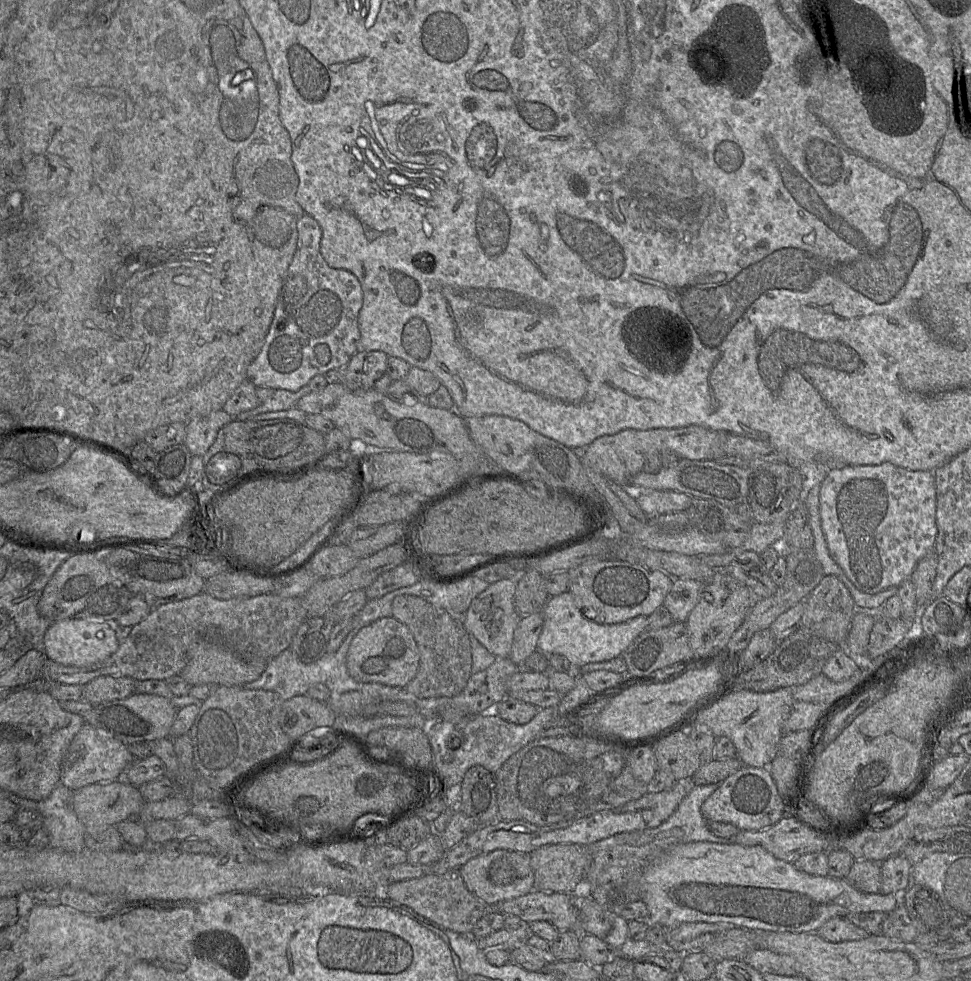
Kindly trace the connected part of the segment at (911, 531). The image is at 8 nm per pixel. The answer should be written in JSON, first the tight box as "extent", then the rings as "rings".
{"extent":[819,462,938,593],"rings":[[[890,462],[837,468],[821,483],[819,503],[829,553],[864,593],[898,587],[911,577],[917,563],[934,551],[938,529],[931,471],[912,471]]]}

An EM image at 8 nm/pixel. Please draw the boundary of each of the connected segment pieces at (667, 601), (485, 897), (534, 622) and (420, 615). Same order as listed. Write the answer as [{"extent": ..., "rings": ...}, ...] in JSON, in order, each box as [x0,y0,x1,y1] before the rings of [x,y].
[{"extent":[662,579,703,623],"rings":[[[673,579],[662,605],[670,612],[674,622],[684,623],[698,602],[703,584],[692,579]]]},{"extent":[459,849,535,906],"rings":[[[497,849],[470,859],[459,869],[466,888],[486,906],[512,900],[535,889],[534,872],[528,853]]]},{"extent":[509,611,544,665],"rings":[[[542,611],[521,618],[513,637],[509,658],[517,665],[523,662],[537,650],[538,638],[542,632],[544,617]]]},{"extent":[392,595,472,698],"rings":[[[411,595],[397,596],[393,600],[392,617],[409,628],[419,650],[417,674],[405,689],[417,698],[453,697],[460,694],[472,675],[470,639],[461,621],[454,620],[444,609]]]}]

